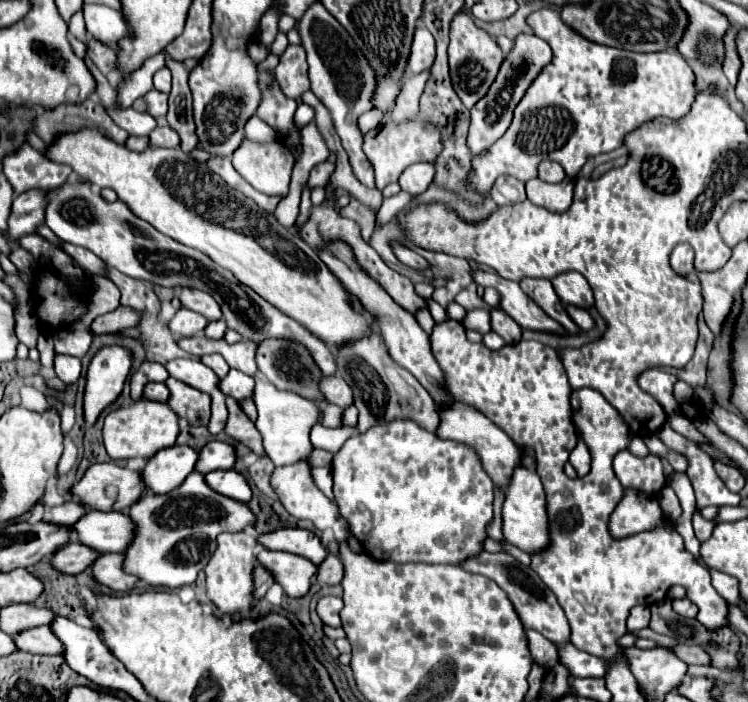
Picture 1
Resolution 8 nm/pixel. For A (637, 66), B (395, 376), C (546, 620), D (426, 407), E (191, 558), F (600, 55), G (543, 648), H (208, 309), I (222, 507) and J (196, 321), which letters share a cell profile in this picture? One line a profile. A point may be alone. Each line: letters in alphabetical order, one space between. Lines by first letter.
A F
B D
C
E I
G
H
J

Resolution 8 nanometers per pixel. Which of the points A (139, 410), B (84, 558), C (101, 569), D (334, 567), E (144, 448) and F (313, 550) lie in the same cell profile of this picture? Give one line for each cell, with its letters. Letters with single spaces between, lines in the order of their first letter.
A E
B
C
D
F

